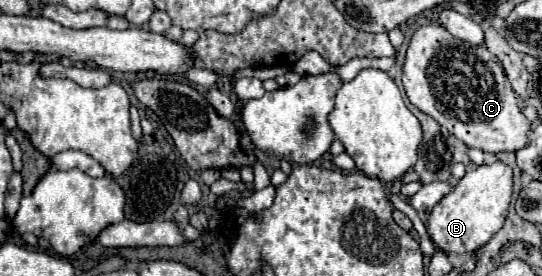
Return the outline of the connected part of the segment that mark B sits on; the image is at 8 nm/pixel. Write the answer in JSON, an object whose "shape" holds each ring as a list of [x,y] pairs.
{"shape":[[[500,160],[468,168],[462,180],[446,194],[428,218],[428,234],[436,246],[454,254],[474,254],[502,228],[512,198],[512,168]]]}

